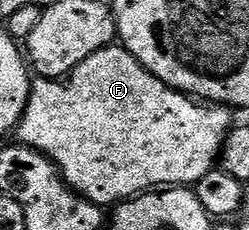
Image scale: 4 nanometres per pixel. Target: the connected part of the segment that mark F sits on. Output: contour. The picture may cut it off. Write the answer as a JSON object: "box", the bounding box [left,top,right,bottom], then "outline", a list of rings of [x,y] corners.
{"box":[17,45,233,209],"outline":[[[112,45],[93,53],[85,61],[81,61],[81,65],[77,65],[71,70],[70,75],[62,79],[36,78],[31,84],[27,107],[18,123],[17,134],[19,133],[18,142],[22,146],[31,147],[54,161],[68,187],[84,195],[90,203],[97,203],[100,207],[107,209],[112,205],[133,199],[136,195],[150,193],[156,189],[194,185],[197,181],[201,181],[201,177],[205,177],[205,173],[216,170],[221,159],[223,142],[227,140],[227,134],[231,132],[233,126],[231,115],[232,112],[222,105],[200,105],[191,96],[174,91],[169,85],[165,85],[165,81],[153,77],[153,73],[149,73],[149,69],[145,69],[145,65],[137,61],[137,57],[130,55],[126,47]]]}

